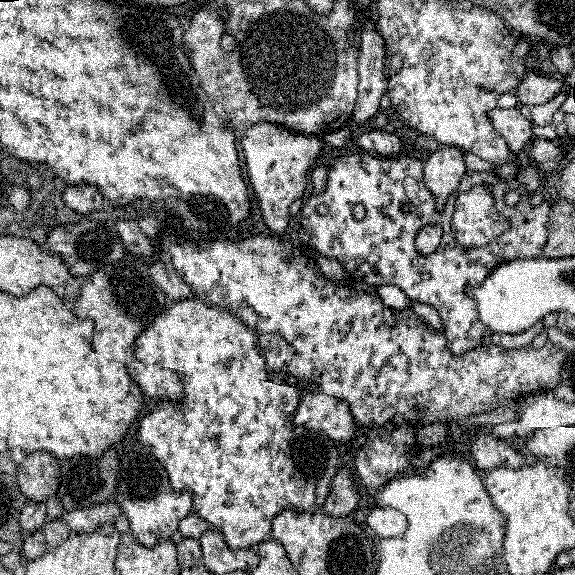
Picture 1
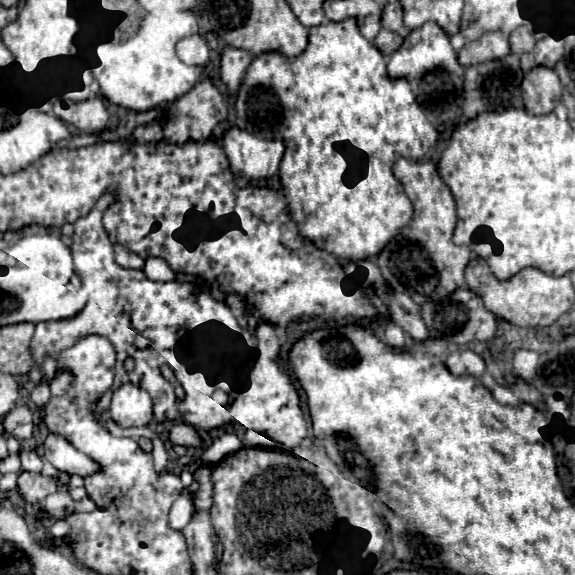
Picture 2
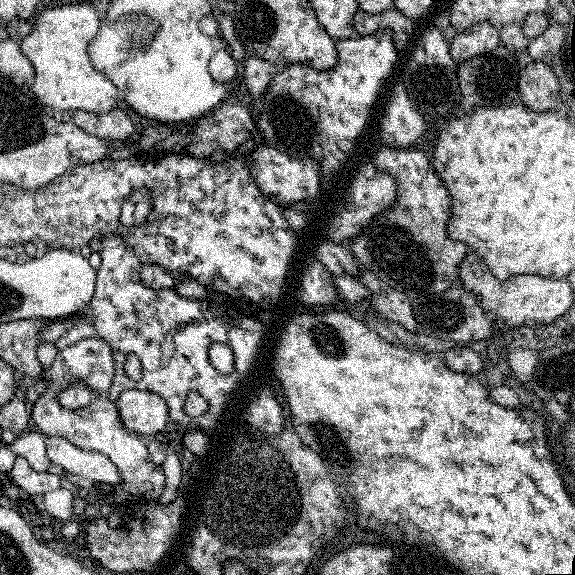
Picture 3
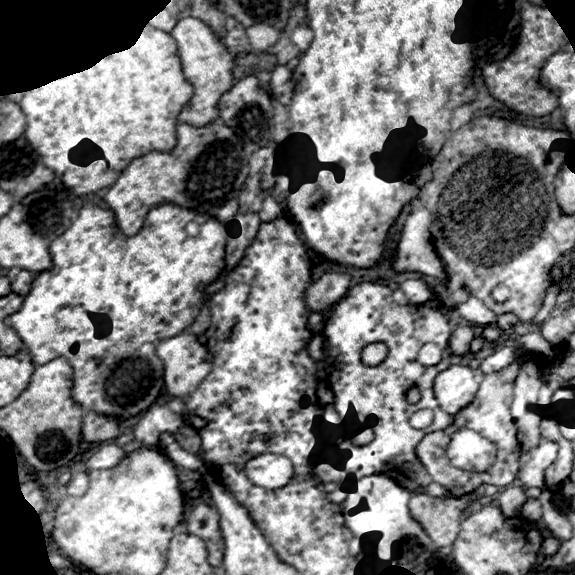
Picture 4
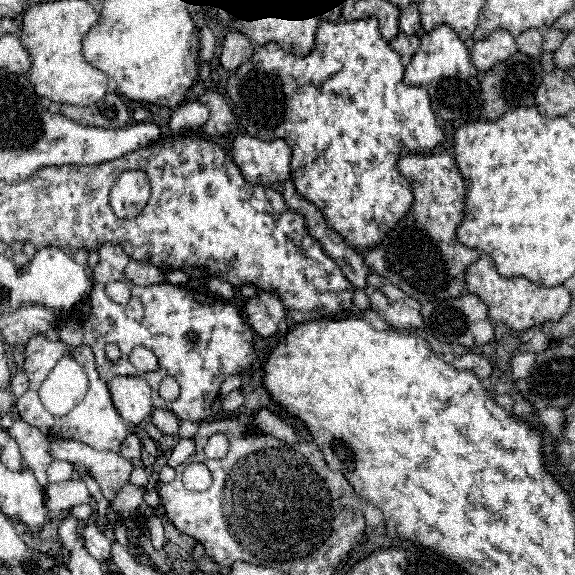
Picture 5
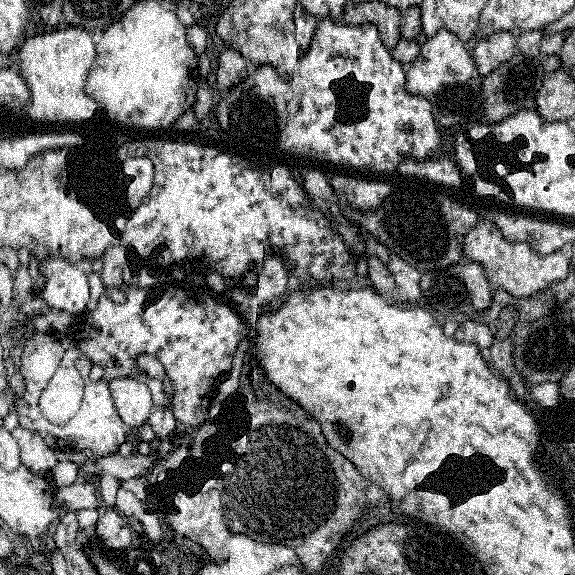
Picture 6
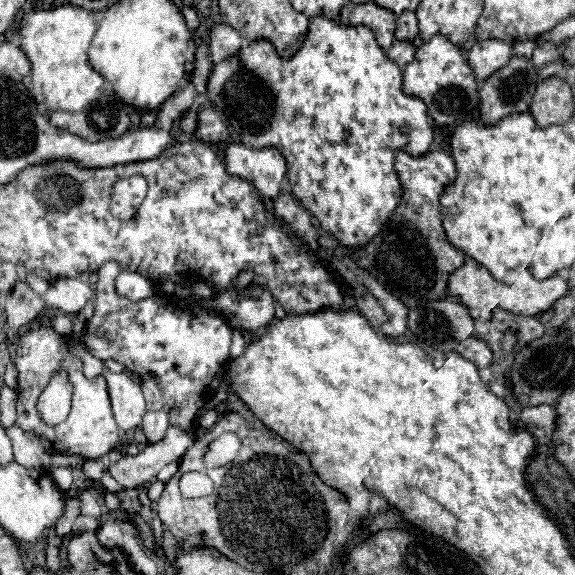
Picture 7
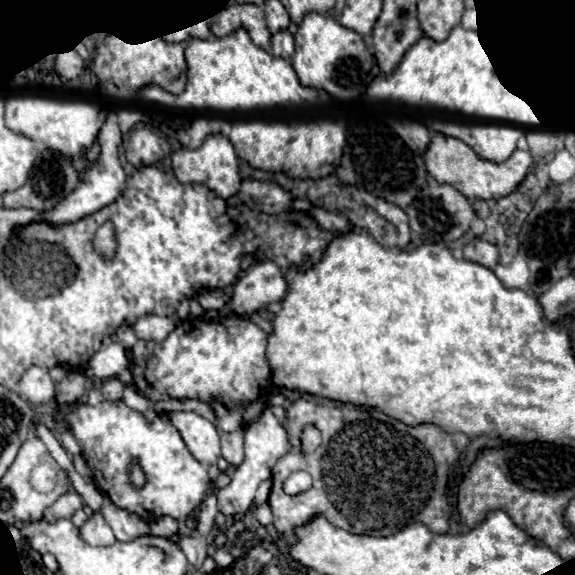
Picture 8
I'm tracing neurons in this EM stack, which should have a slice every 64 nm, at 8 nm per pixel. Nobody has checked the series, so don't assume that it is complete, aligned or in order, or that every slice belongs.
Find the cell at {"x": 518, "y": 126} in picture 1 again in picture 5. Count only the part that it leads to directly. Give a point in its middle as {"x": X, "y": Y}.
{"x": 111, "y": 471}

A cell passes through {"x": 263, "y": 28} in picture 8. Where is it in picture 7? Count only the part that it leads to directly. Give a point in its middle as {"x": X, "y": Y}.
{"x": 382, "y": 22}

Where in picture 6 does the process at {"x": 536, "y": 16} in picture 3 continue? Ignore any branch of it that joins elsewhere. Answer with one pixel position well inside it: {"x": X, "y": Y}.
{"x": 553, "y": 43}

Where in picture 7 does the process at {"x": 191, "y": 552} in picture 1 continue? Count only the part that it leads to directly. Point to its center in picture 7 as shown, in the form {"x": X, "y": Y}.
{"x": 407, "y": 28}

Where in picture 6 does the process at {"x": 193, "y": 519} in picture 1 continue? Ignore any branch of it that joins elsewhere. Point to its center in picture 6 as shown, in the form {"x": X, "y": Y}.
{"x": 406, "y": 51}

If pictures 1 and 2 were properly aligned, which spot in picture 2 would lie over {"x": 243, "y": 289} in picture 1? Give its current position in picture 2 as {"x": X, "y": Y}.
{"x": 305, "y": 277}

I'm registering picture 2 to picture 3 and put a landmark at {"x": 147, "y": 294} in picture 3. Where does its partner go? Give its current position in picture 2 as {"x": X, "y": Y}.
{"x": 120, "y": 278}

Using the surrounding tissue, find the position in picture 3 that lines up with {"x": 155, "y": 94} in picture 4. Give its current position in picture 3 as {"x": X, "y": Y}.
{"x": 508, "y": 239}

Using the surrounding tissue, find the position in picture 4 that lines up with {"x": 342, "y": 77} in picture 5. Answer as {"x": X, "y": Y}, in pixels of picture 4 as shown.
{"x": 73, "y": 324}

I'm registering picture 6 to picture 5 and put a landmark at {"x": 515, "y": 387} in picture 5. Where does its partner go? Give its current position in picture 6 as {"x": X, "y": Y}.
{"x": 518, "y": 358}

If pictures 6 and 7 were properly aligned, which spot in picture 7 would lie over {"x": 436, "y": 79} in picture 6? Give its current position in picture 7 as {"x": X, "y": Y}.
{"x": 430, "y": 82}

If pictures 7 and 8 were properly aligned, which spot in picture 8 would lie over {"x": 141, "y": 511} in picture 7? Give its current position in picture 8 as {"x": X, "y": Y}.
{"x": 260, "y": 535}

